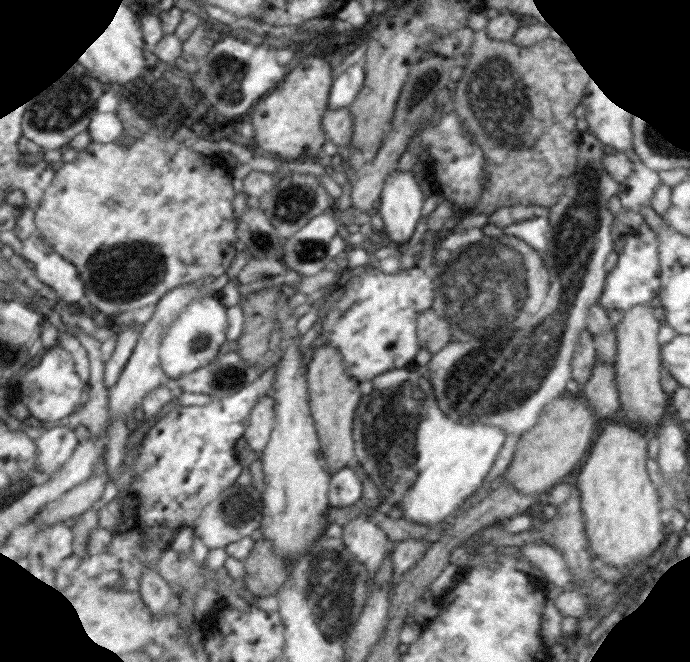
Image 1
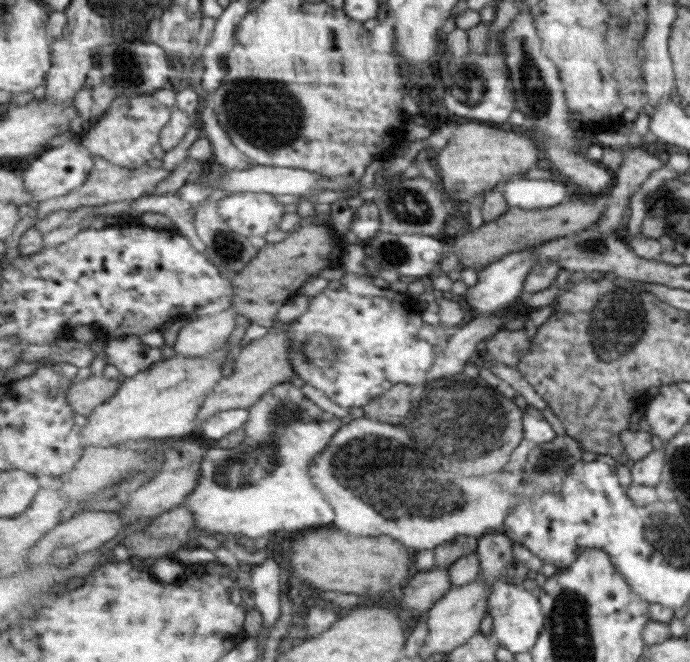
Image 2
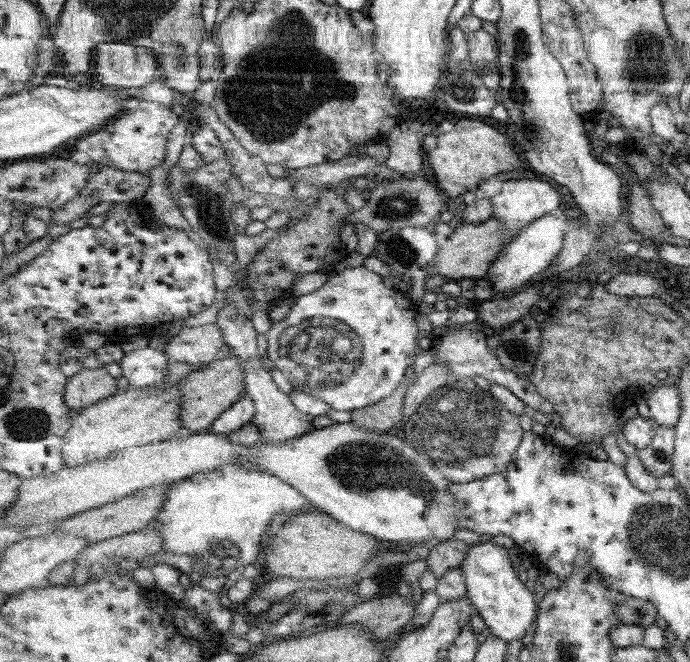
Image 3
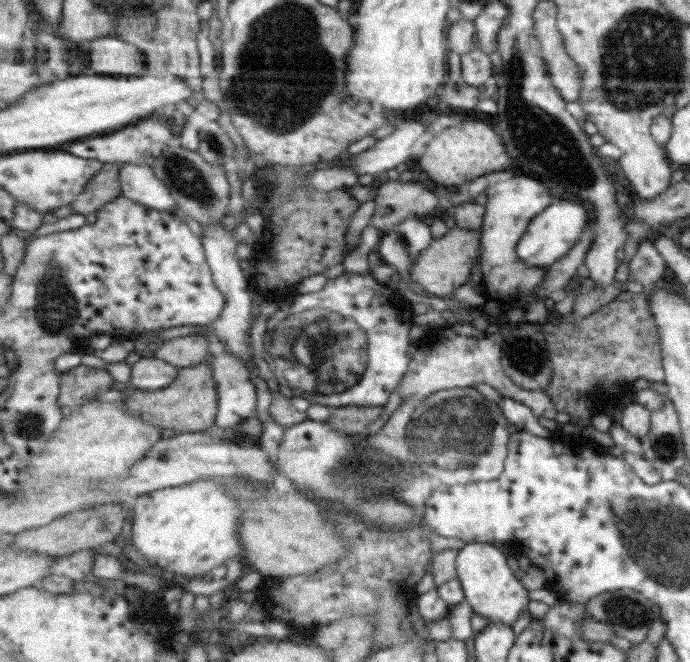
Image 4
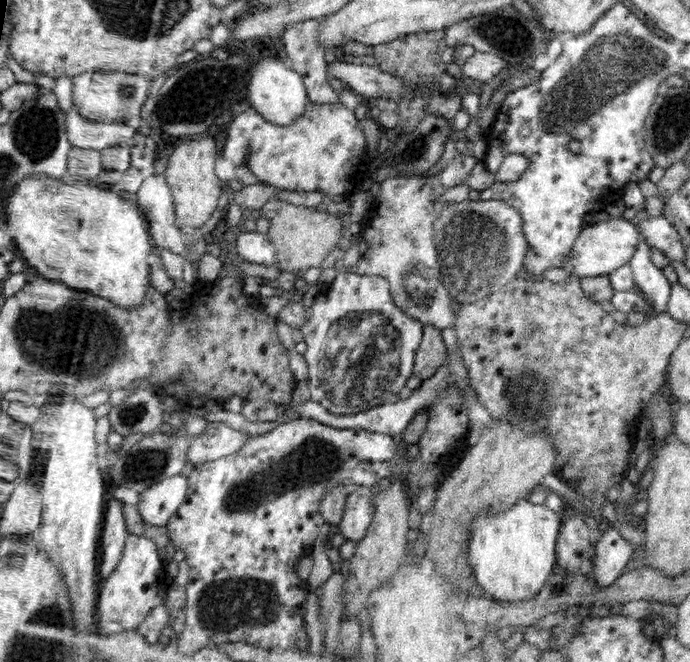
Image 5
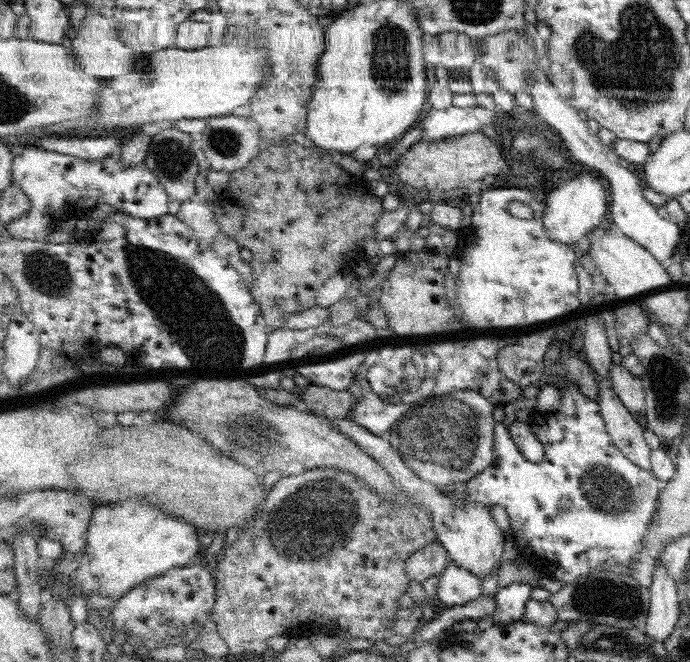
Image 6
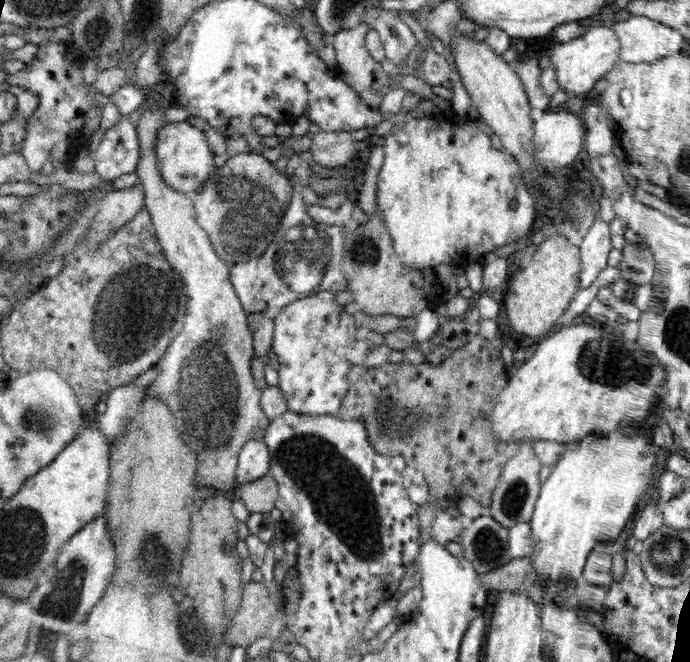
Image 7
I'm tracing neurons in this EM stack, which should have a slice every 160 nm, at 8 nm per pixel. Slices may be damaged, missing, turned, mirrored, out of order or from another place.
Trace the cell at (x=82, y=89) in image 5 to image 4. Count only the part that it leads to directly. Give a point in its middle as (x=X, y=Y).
(x=567, y=76)

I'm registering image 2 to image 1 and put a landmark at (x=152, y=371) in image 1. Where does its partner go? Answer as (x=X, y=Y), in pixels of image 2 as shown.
(x=198, y=199)

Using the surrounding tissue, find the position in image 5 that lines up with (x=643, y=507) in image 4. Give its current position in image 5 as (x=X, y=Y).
(x=578, y=75)

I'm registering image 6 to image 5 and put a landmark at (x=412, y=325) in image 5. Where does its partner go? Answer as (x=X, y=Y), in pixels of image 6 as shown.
(x=361, y=377)

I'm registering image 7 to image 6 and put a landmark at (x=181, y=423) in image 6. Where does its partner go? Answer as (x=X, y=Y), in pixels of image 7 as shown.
(x=199, y=460)

